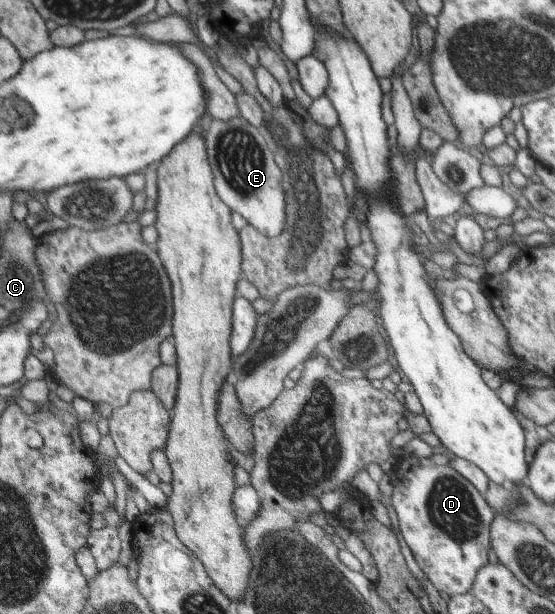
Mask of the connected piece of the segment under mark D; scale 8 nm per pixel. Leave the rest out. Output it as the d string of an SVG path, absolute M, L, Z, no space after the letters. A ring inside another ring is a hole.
M412 455L396 458L387 475L390 476L389 482L394 482L391 506L396 513L399 531L418 568L438 592L444 592L449 597L466 593L474 584L475 574L488 560L490 526L495 514L486 504L484 496L453 468L432 464L429 458Z

